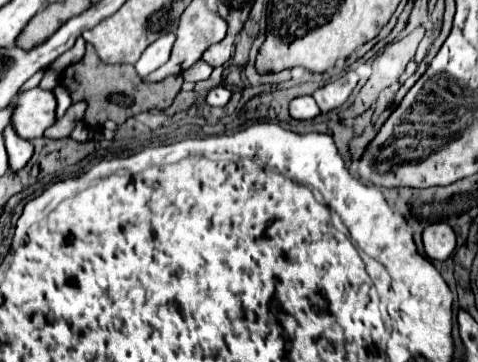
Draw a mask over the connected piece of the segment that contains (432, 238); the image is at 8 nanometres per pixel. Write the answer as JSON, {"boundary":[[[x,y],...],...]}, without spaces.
{"boundary":[[[433,223],[425,229],[423,243],[425,243],[425,251],[429,259],[445,261],[453,253],[457,239],[455,239],[455,231],[449,225]]]}

